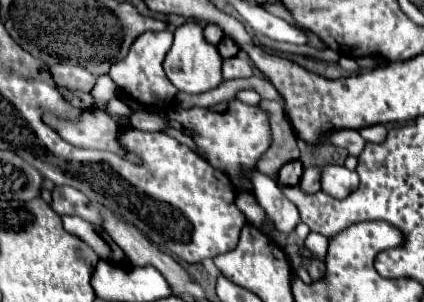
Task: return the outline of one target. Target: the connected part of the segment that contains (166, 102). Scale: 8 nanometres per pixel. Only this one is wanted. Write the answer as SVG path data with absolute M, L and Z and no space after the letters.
M170 29L158 31L158 33L148 31L148 33L140 35L132 43L128 55L122 61L112 65L108 75L118 85L118 89L122 93L126 93L128 97L132 97L138 105L142 105L142 107L158 107L158 111L166 111L174 103L176 93L178 93L178 89L168 81L168 77L166 77L166 73L162 69L162 61L166 57L170 45L172 45L172 31Z

